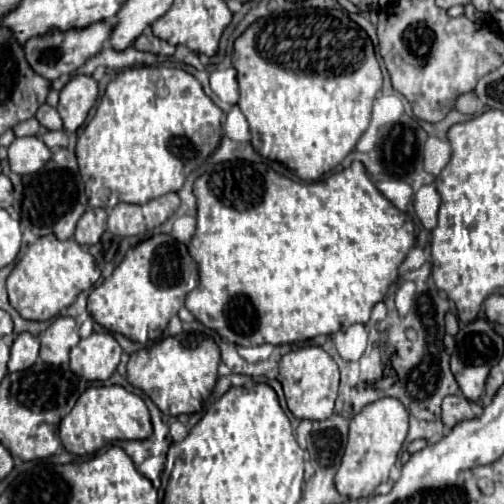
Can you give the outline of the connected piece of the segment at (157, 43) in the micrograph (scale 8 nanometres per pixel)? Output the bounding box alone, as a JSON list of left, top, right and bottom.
[133,28,175,56]

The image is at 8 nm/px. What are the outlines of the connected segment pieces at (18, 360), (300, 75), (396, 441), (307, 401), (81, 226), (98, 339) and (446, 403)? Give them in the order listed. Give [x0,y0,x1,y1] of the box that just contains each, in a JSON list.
[[9,332,39,372],[233,8,383,180],[335,398,409,498],[278,346,339,420],[75,208,107,246],[71,332,121,380],[441,394,473,428]]

